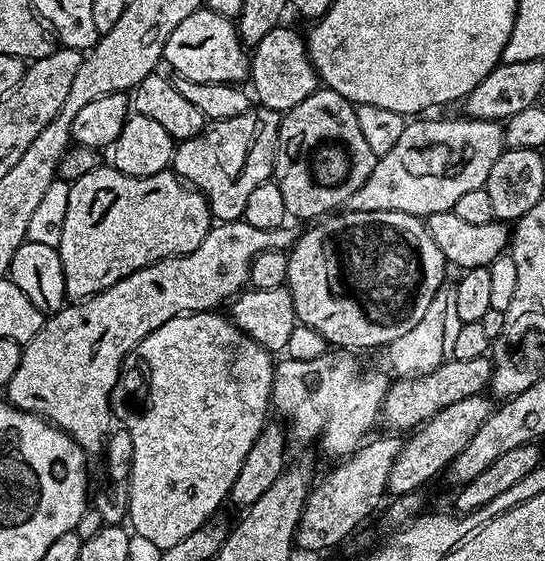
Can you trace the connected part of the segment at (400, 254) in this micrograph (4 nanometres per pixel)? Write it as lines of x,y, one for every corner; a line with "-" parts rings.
348,210
347,212
340,212
325,217
313,226
315,226
313,230
306,231
301,237
299,235
291,247
288,254
288,280
286,286
290,290
292,299
294,300
297,321
301,325
314,328
333,347
359,350
358,348
372,348
380,345
382,345
381,347
388,346
392,341
403,336
418,323
418,320
425,315
426,308
429,307
430,302
434,300
435,294
445,285
445,261
442,252
438,248
438,244
434,244
427,225
417,218
415,214
390,212
389,210
379,210
378,212

